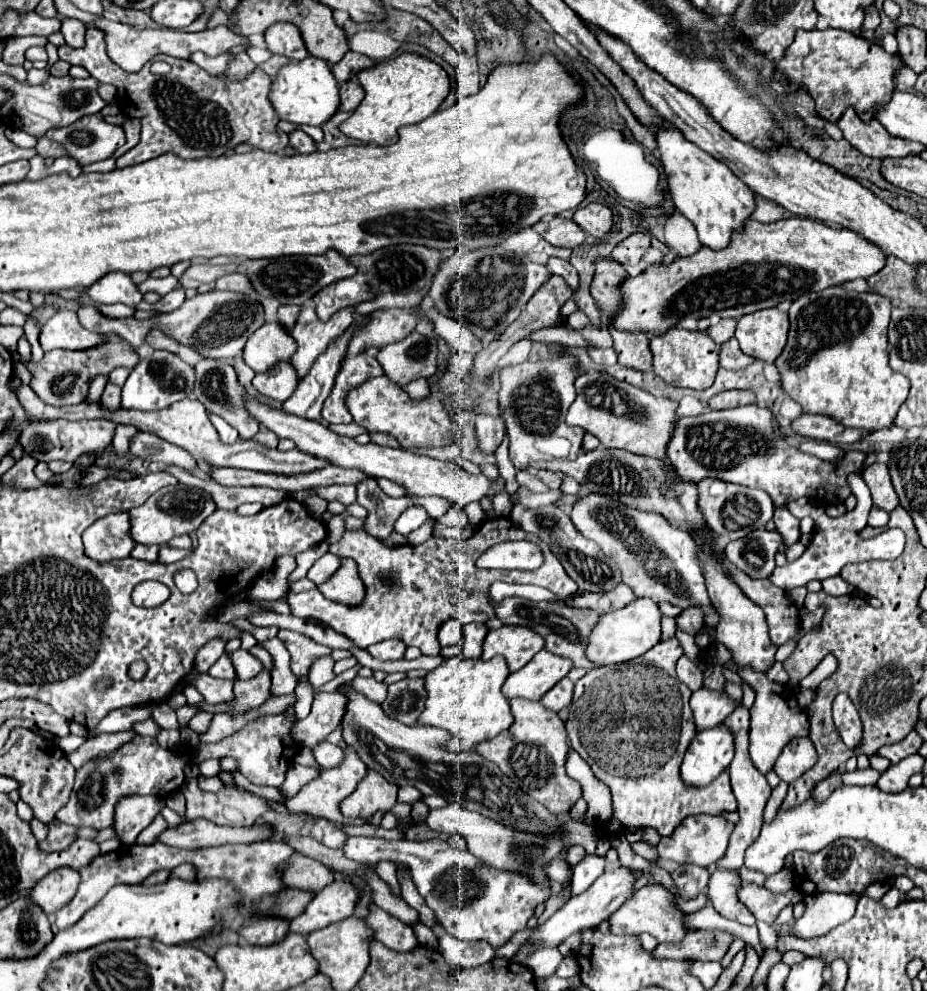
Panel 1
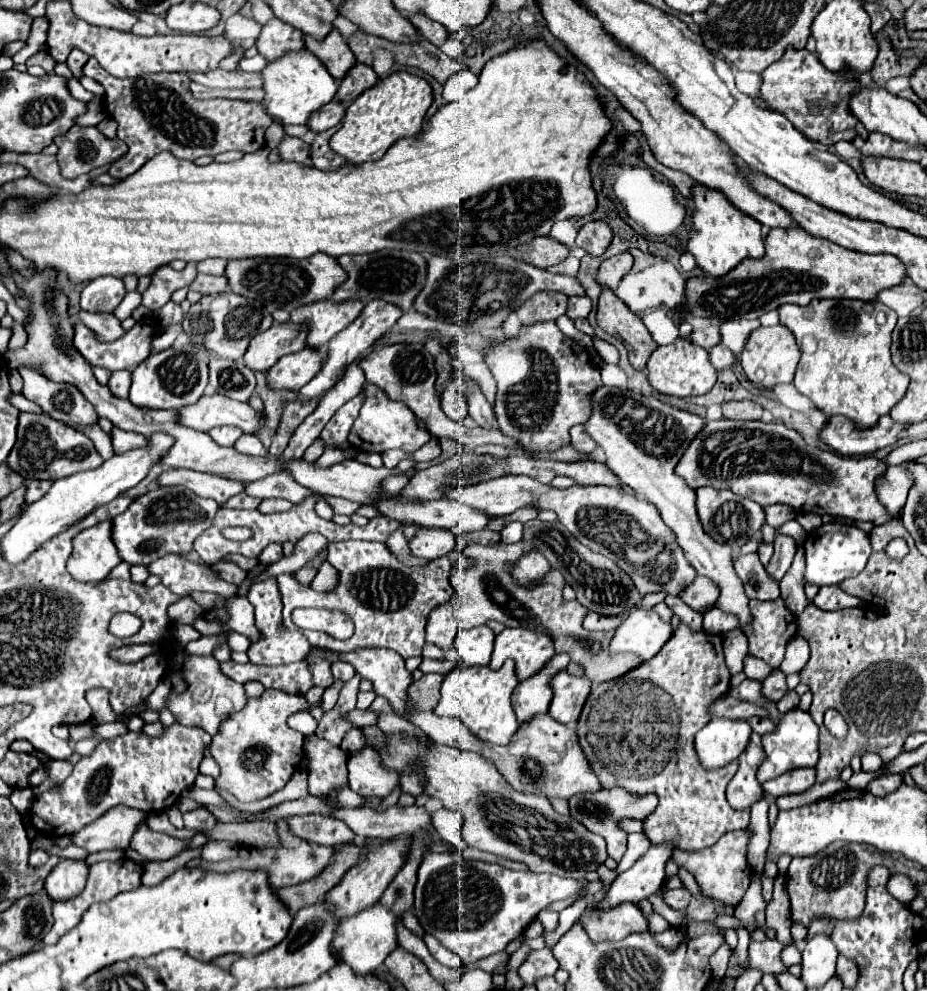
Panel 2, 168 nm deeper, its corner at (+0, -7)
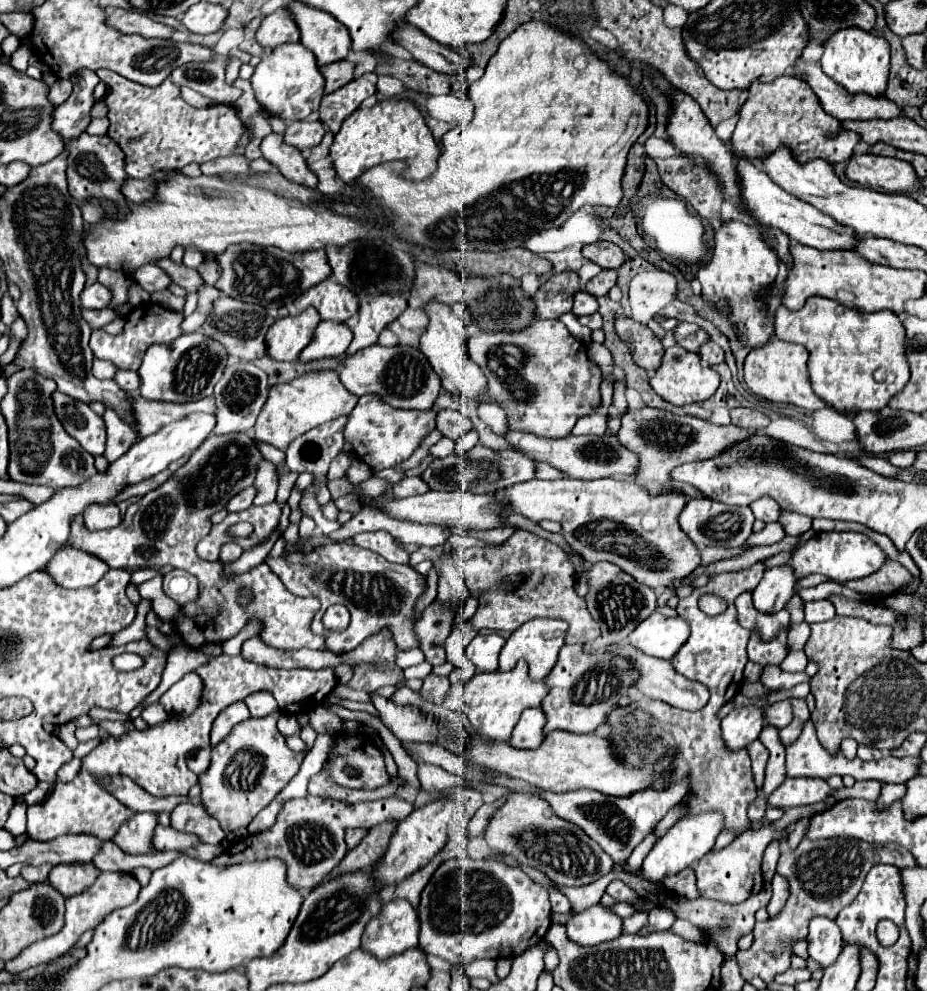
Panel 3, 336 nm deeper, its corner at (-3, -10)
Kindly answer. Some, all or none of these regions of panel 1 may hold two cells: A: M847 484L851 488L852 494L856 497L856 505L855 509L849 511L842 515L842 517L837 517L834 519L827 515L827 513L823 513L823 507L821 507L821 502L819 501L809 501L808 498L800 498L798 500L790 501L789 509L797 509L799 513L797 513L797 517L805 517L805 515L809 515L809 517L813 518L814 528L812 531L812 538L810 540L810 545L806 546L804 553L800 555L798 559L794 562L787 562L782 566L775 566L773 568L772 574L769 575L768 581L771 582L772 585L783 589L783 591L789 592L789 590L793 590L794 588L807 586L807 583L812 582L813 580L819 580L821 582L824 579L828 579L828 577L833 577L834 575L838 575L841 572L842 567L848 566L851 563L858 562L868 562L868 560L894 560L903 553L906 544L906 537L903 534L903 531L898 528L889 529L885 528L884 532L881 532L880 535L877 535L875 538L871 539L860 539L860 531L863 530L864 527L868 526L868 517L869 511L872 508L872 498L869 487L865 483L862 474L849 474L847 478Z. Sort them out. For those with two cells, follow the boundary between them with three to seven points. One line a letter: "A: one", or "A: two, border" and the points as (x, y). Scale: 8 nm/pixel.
A: one

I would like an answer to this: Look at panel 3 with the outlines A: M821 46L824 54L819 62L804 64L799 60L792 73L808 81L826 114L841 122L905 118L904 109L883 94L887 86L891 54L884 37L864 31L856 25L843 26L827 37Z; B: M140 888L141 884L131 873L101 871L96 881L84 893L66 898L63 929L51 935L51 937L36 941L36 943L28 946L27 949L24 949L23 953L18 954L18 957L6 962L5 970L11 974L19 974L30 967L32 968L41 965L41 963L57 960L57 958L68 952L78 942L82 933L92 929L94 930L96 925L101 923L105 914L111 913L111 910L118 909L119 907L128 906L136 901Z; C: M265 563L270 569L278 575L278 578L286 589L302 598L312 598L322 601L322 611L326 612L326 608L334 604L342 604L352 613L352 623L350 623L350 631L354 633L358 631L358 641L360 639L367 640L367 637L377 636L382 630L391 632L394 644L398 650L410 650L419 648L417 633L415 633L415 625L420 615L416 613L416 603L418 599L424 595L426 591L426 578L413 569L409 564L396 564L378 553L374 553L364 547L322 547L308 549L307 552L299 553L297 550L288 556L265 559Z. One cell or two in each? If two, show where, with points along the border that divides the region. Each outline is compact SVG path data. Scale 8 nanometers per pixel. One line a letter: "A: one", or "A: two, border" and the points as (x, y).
A: two, border (819, 62), (821, 70), (849, 92), (868, 92), (872, 95), (882, 94)
B: one
C: one

